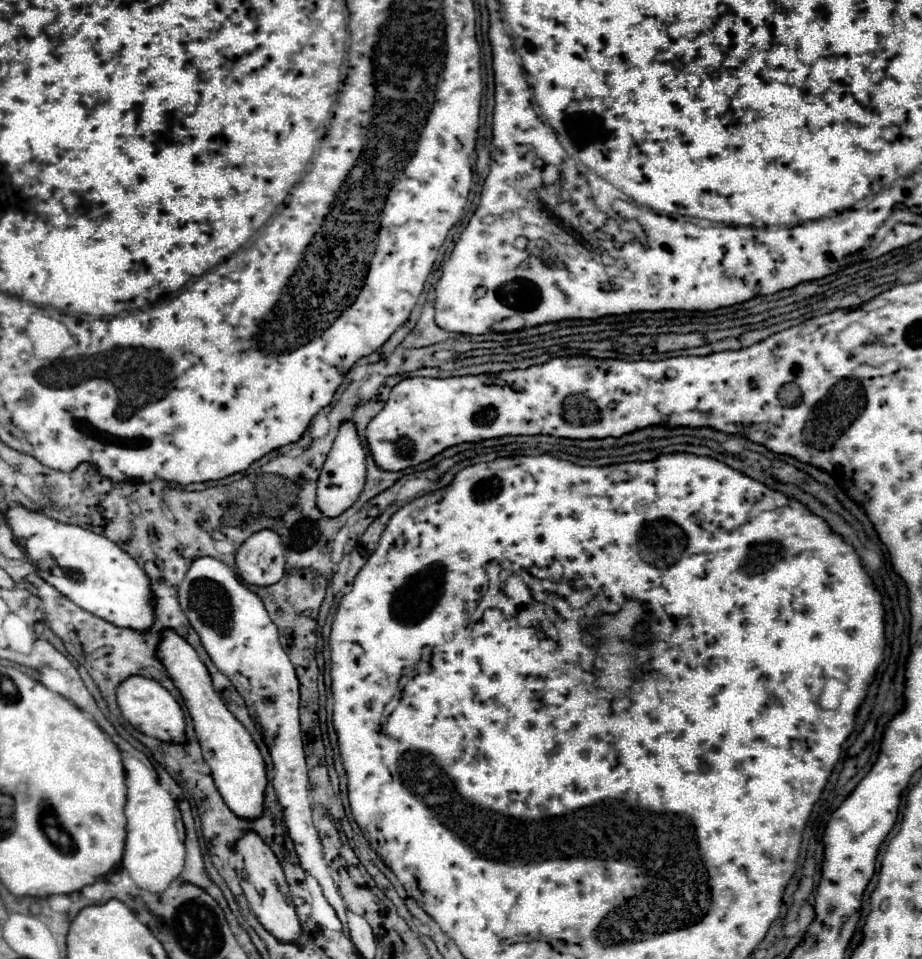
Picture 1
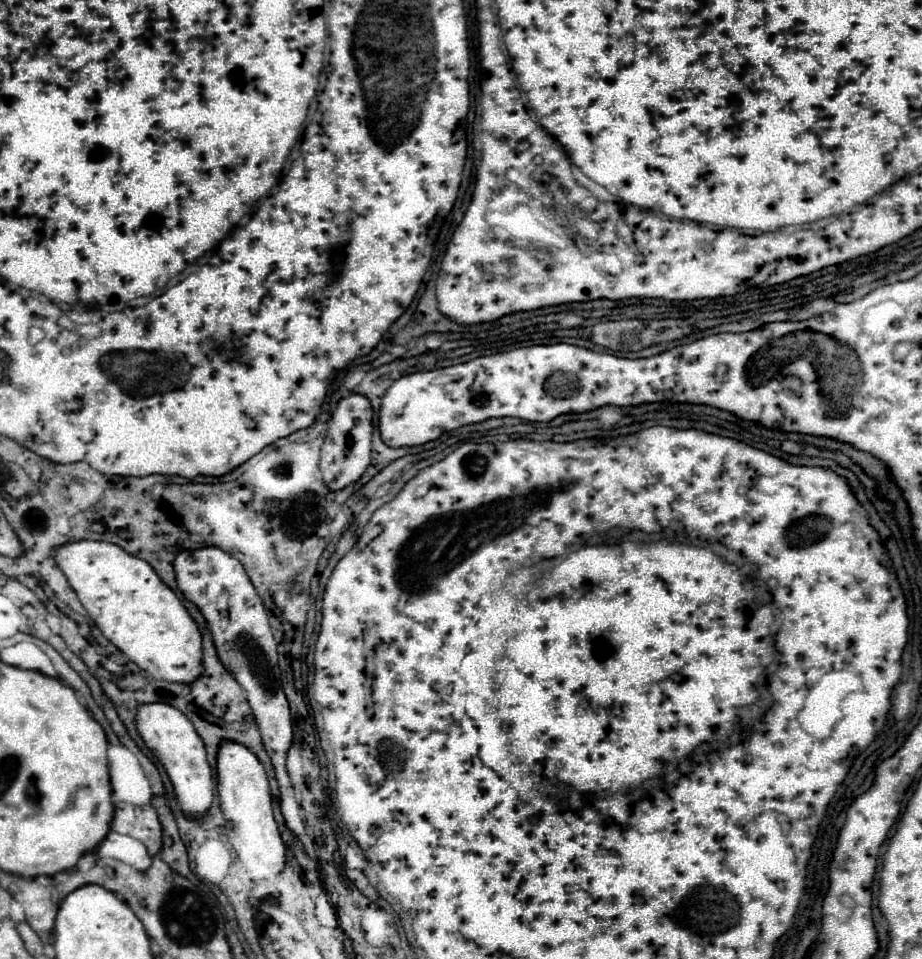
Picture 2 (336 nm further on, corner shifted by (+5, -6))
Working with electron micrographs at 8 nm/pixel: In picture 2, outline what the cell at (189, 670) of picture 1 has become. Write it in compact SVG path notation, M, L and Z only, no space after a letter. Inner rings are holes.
M223 740L217 750L217 794L229 842L249 876L255 880L275 880L285 866L285 844L273 818L273 797L268 777L257 756L231 740Z

